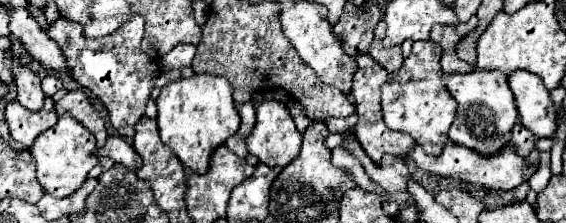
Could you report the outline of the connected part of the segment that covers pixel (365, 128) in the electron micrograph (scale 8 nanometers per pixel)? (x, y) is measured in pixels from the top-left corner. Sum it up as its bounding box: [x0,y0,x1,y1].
[352,54,416,164]

